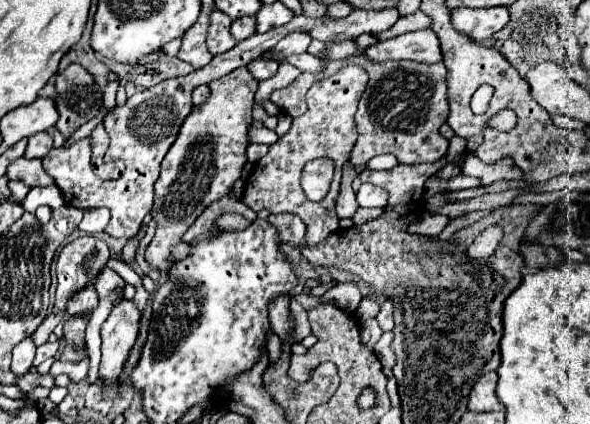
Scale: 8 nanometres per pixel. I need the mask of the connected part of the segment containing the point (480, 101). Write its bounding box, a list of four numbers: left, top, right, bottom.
[471,85,489,114]

